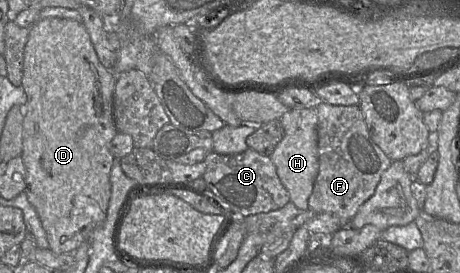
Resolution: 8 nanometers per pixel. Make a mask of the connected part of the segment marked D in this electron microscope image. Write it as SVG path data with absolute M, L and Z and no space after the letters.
M50 17L38 20L30 27L28 40L24 50L22 84L27 102L23 106L23 150L22 160L26 169L26 187L24 193L31 205L35 208L42 227L46 232L49 249L56 254L74 253L83 243L89 242L94 230L100 226L105 218L111 197L110 173L113 166L114 156L111 152L111 141L118 130L114 120L114 90L117 76L113 70L108 70L99 61L90 35L83 24L73 19Z

